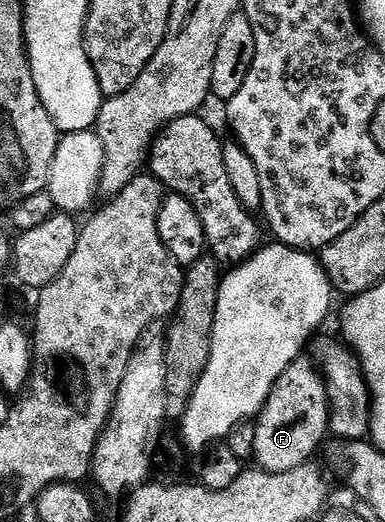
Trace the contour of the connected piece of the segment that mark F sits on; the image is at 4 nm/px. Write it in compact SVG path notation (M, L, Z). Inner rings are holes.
M298 358L279 374L267 402L255 417L253 460L264 472L295 470L295 466L308 464L316 457L313 455L317 447L319 452L329 435L329 395L325 378L312 359Z

